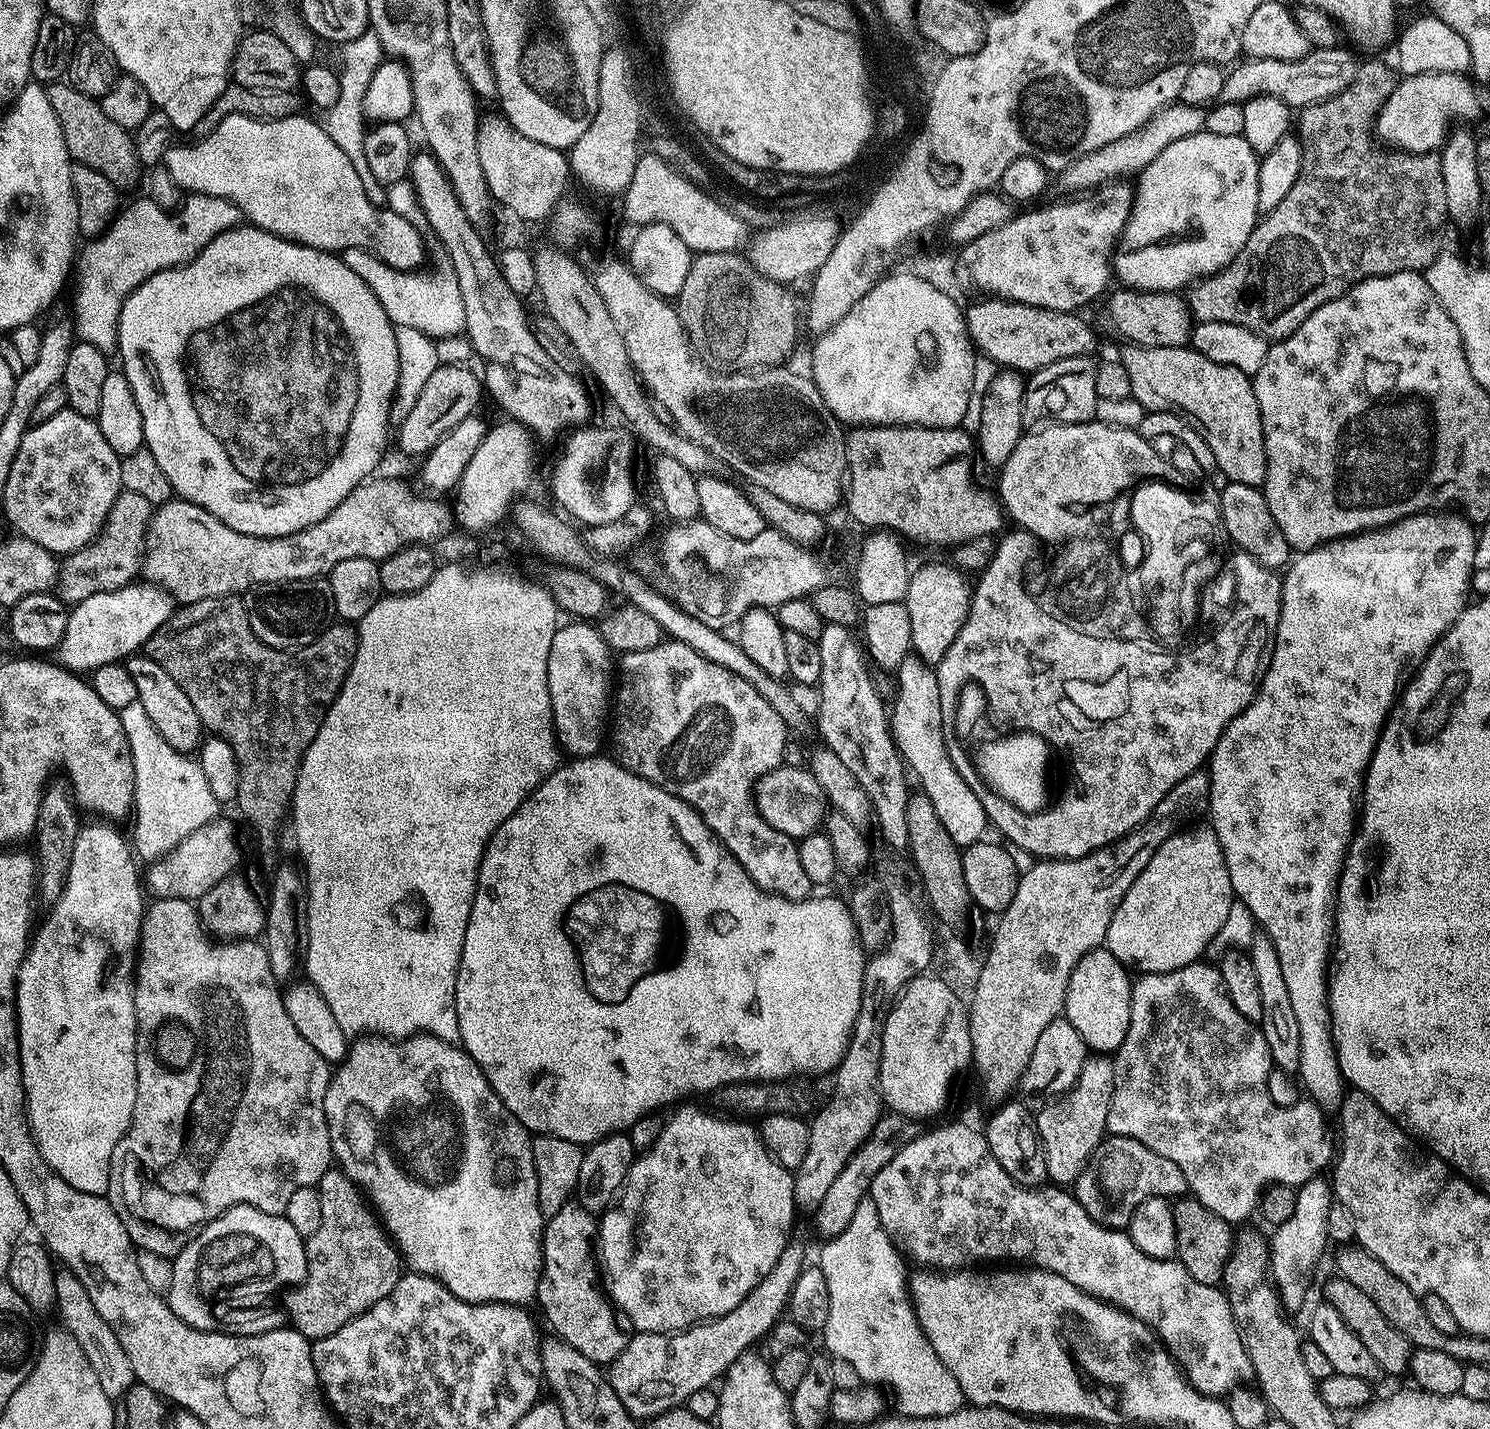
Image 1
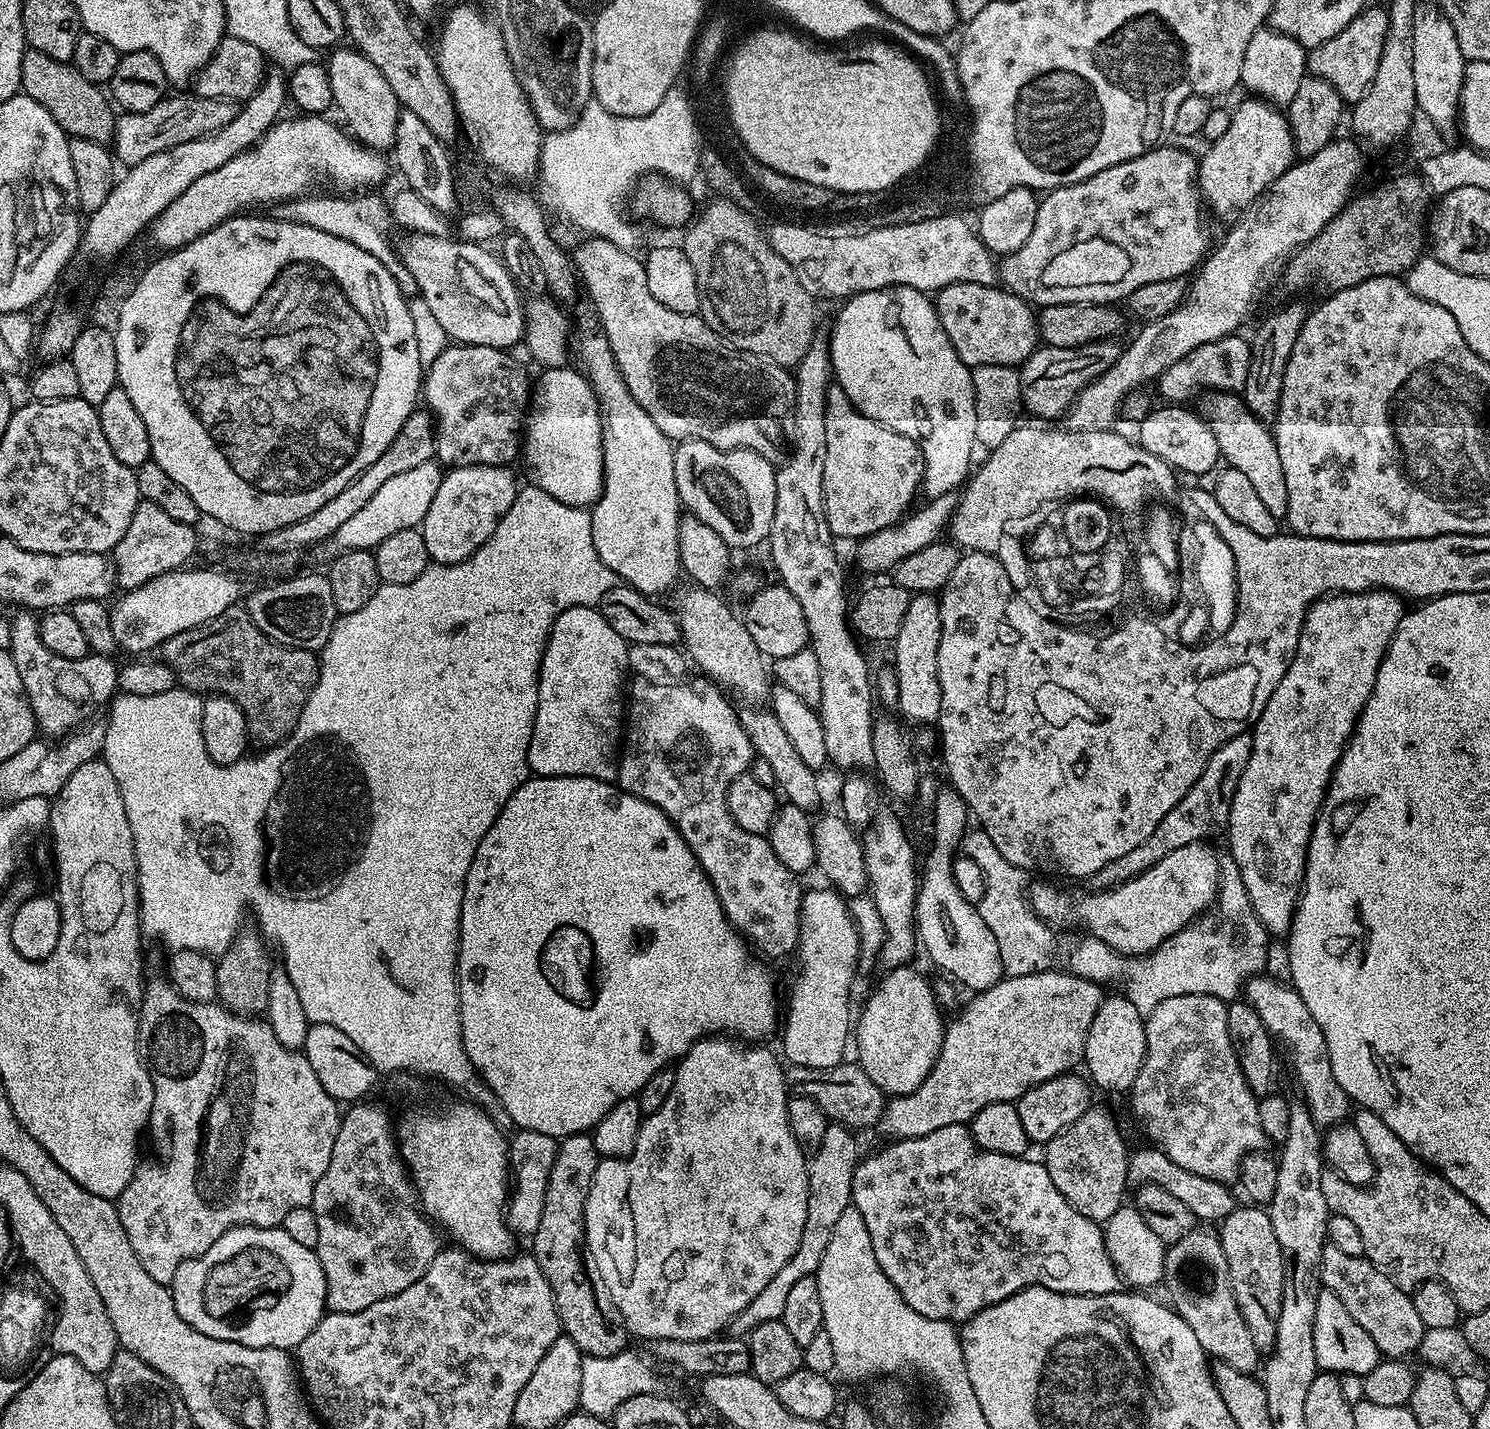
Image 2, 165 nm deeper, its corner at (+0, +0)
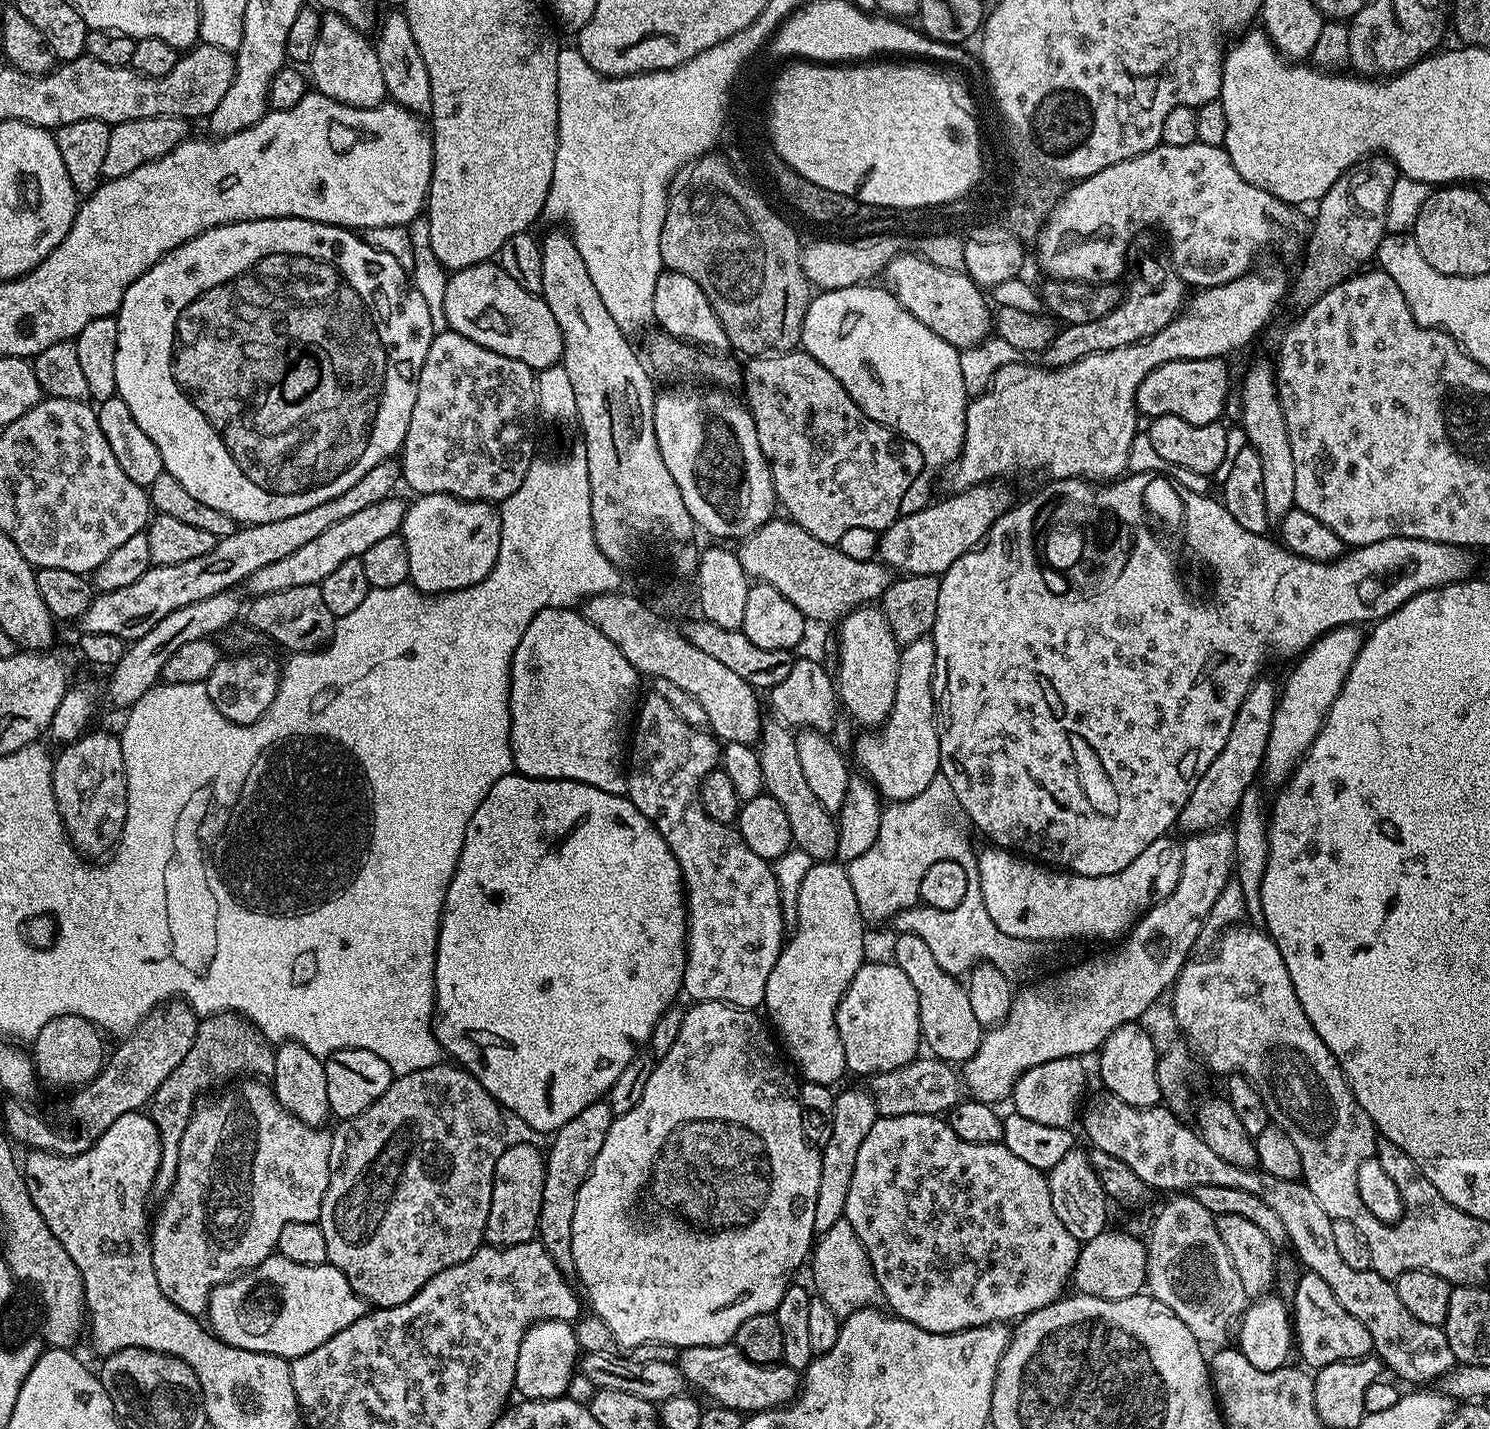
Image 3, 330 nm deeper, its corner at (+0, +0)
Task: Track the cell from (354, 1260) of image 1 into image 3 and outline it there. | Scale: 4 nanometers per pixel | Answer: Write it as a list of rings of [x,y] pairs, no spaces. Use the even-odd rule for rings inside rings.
[[[441,1062],[434,1066],[426,1066],[426,1070],[414,1070],[405,1076],[395,1077],[392,1084],[386,1090],[386,1094],[382,1094],[382,1098],[378,1098],[378,1102],[366,1106],[366,1110],[362,1110],[362,1114],[354,1114],[354,1118],[339,1121],[335,1125],[337,1128],[334,1130],[331,1129],[330,1178],[326,1186],[326,1194],[322,1198],[322,1210],[320,1211],[318,1223],[322,1234],[326,1234],[328,1263],[333,1264],[338,1270],[342,1270],[342,1274],[346,1274],[350,1286],[369,1305],[375,1306],[376,1308],[389,1308],[390,1306],[402,1306],[402,1302],[410,1302],[410,1298],[414,1298],[414,1294],[418,1294],[418,1290],[422,1290],[422,1286],[426,1286],[426,1282],[430,1282],[430,1278],[434,1278],[434,1274],[442,1274],[442,1270],[450,1270],[450,1266],[458,1266],[458,1262],[466,1262],[466,1258],[470,1258],[470,1254],[474,1254],[485,1243],[484,1231],[486,1230],[486,1218],[490,1214],[490,1194],[492,1193],[492,1183],[494,1182],[494,1166],[498,1166],[498,1158],[504,1153],[506,1147],[506,1139],[504,1140],[504,1120],[500,1115],[502,1115],[500,1105],[485,1090],[482,1082],[478,1082],[478,1078],[474,1078],[466,1069],[457,1066],[455,1063]]]

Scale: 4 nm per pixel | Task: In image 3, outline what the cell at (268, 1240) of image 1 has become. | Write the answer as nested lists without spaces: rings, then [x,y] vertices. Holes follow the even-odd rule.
[[[273,1254],[258,1266],[220,1284],[208,1299],[206,1320],[211,1331],[231,1348],[281,1356],[291,1362],[302,1354],[310,1354],[310,1350],[318,1350],[326,1338],[334,1338],[338,1330],[346,1330],[346,1326],[362,1318],[365,1311],[366,1301],[350,1286],[346,1274],[333,1264],[302,1266],[298,1262],[290,1262],[290,1258]]]

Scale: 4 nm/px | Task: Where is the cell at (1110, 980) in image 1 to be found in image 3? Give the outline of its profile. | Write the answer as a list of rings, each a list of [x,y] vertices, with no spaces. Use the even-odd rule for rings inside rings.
[[[1133,1022],[1118,1026],[1104,1039],[1104,1045],[1098,1049],[1100,1056],[1100,1080],[1105,1084],[1107,1091],[1113,1096],[1117,1096],[1122,1102],[1126,1102],[1135,1108],[1155,1108],[1161,1103],[1160,1087],[1156,1077],[1156,1061],[1158,1051],[1156,1044],[1152,1041],[1152,1036],[1144,1028],[1139,1028],[1139,1023]]]

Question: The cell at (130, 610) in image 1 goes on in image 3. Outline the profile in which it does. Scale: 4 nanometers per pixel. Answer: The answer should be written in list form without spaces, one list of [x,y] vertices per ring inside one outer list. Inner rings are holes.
[[[393,494],[387,500],[378,502],[374,506],[366,506],[366,510],[358,510],[358,514],[350,518],[342,518],[342,522],[334,522],[330,530],[322,530],[318,538],[306,542],[299,550],[294,550],[287,558],[278,558],[278,562],[270,562],[270,566],[262,566],[262,570],[254,570],[246,581],[249,597],[255,598],[274,594],[278,590],[290,590],[294,586],[310,586],[323,582],[326,574],[331,574],[337,566],[342,566],[355,556],[363,556],[374,542],[382,538],[390,538],[397,535],[404,526],[405,501],[399,500],[399,495]]]

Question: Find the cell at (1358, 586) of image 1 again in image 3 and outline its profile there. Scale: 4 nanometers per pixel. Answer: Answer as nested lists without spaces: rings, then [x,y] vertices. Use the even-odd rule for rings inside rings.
[[[1342,624],[1325,632],[1299,657],[1301,660],[1296,669],[1289,674],[1288,681],[1282,684],[1278,692],[1274,726],[1270,726],[1270,742],[1264,755],[1263,779],[1268,779],[1275,786],[1283,785],[1308,753],[1308,747],[1328,717],[1330,706],[1334,706],[1334,698],[1338,698],[1350,674],[1354,658],[1358,658],[1364,637],[1365,633],[1359,627]]]

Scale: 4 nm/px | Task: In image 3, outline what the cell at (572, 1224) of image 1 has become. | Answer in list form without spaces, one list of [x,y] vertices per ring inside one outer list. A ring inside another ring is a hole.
[[[601,1098],[595,1104],[586,1106],[582,1114],[574,1114],[574,1118],[570,1118],[570,1122],[566,1122],[566,1126],[562,1126],[551,1137],[552,1145],[546,1148],[538,1239],[565,1274],[576,1271],[572,1253],[574,1202],[578,1202],[578,1190],[590,1174],[594,1158],[598,1158],[598,1150],[602,1150],[602,1142],[606,1142],[613,1119],[607,1099]]]

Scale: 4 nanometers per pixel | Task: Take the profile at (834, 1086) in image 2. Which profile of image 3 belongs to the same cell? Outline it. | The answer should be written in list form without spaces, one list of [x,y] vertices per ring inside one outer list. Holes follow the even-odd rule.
[[[917,1058],[898,1070],[877,1072],[870,1080],[870,1091],[880,1116],[922,1114],[940,1116],[962,1099],[962,1076],[951,1063],[937,1058]]]

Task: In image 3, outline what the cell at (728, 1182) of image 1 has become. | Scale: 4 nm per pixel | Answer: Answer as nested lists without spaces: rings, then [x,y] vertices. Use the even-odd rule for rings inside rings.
[[[705,1000],[693,1003],[691,1007],[685,1011],[682,1030],[674,1046],[670,1046],[670,1051],[653,1063],[638,1106],[613,1119],[606,1142],[602,1142],[602,1150],[598,1150],[598,1158],[594,1158],[590,1174],[578,1190],[578,1202],[574,1202],[572,1253],[575,1275],[580,1276],[584,1283],[583,1295],[586,1300],[588,1295],[592,1303],[591,1311],[599,1316],[613,1341],[617,1345],[625,1344],[628,1350],[639,1349],[641,1344],[672,1344],[679,1350],[732,1342],[746,1319],[775,1313],[778,1302],[782,1302],[782,1294],[786,1294],[788,1285],[793,1283],[795,1276],[792,1275],[803,1264],[805,1267],[817,1235],[814,1230],[814,1206],[818,1203],[822,1162],[820,1152],[802,1130],[797,1077],[792,1077],[788,1073],[789,1065],[780,1061],[781,1049],[770,1035],[765,1021],[760,1021],[755,1011]]]

